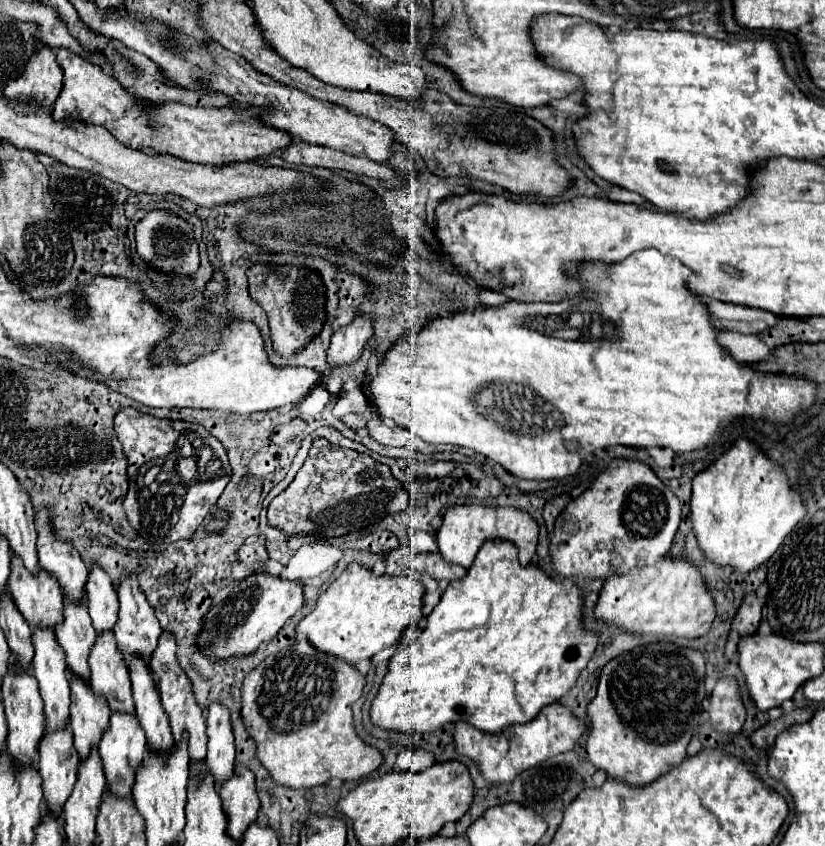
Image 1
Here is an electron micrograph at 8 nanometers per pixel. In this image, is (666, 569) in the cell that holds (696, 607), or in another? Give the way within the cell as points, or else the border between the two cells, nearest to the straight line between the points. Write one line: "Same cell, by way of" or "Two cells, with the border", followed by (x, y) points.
Same cell, by way of (687, 597), (680, 583)

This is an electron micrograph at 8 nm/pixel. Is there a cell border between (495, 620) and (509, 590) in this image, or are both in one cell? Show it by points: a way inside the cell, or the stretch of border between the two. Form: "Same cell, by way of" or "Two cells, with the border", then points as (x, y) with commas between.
Same cell, by way of (502, 604)

